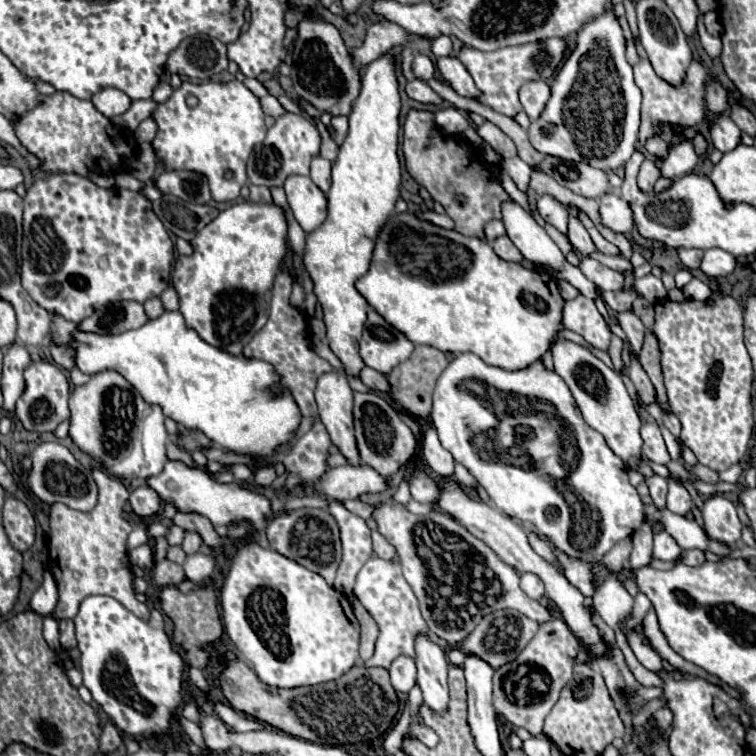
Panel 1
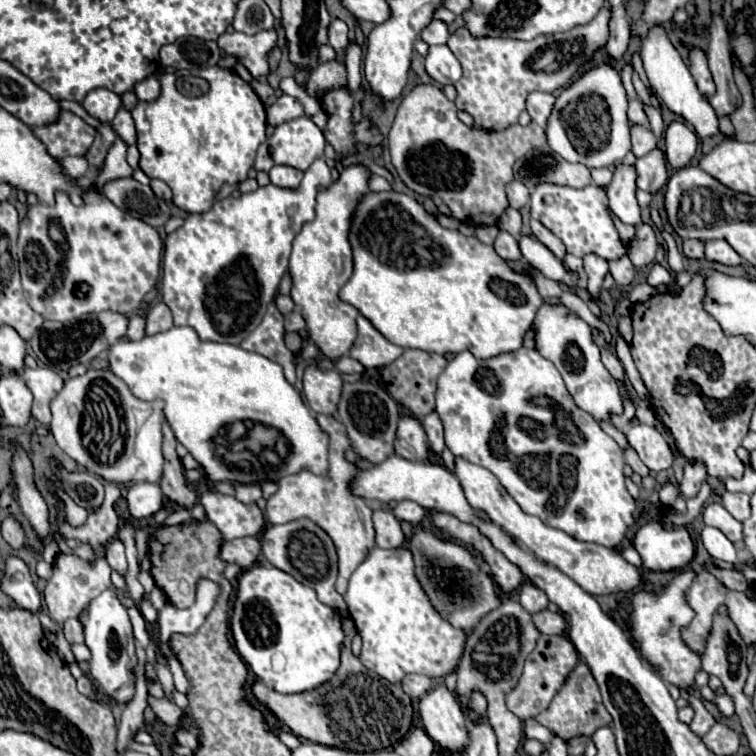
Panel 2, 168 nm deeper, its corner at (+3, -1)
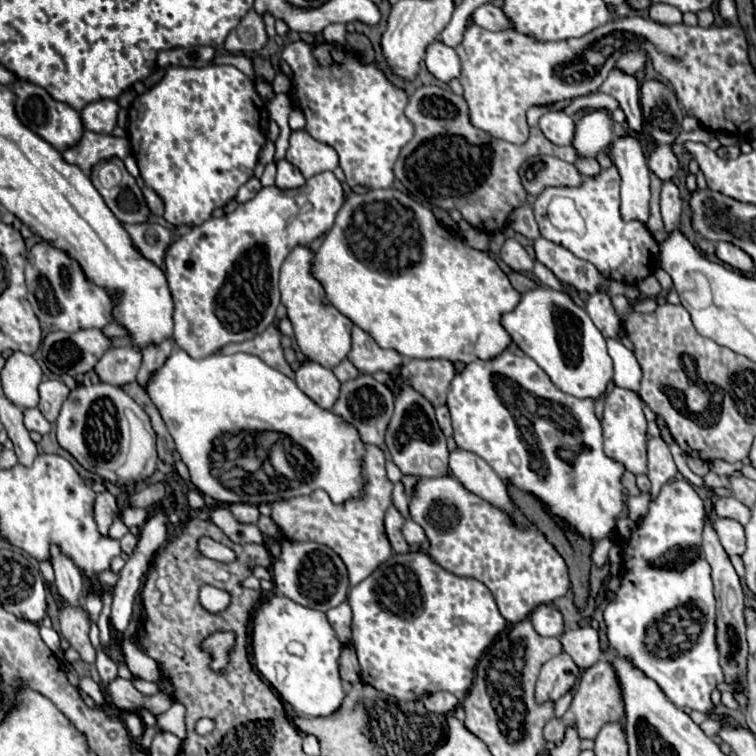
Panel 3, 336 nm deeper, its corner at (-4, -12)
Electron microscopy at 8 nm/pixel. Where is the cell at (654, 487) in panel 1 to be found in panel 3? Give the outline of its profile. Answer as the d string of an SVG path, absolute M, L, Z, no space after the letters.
M613 388L605 398L605 410L603 410L603 440L605 440L605 454L623 464L625 470L633 474L645 474L647 472L647 420L643 416L641 398L623 388Z

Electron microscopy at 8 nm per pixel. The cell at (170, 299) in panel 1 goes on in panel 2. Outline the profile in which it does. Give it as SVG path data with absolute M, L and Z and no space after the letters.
M156 303L148 309L146 313L146 333L160 333L170 329L172 323L172 311L168 309L166 303Z

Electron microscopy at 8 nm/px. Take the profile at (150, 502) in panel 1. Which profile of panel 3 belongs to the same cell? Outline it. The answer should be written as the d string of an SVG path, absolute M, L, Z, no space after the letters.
M125 508L125 510L121 512L121 522L123 522L127 528L131 528L131 526L137 526L137 528L139 528L139 526L145 524L147 516L149 516L149 512L143 510L143 508Z

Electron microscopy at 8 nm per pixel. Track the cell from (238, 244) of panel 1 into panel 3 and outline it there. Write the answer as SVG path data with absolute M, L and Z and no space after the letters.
M321 172L313 178L309 178L305 182L305 186L301 188L293 188L293 190L281 190L277 186L265 186L261 188L253 200L245 202L245 204L239 204L237 210L233 210L231 214L225 214L223 218L211 218L207 222L203 222L201 226L195 226L191 232L183 234L179 240L175 240L167 254L165 254L165 274L167 274L167 282L169 282L169 290L173 294L173 302L175 302L175 314L173 314L173 320L175 320L175 344L179 348L183 348L191 358L205 358L205 356L211 356L215 354L221 346L229 344L229 342L245 342L245 340L251 340L255 338L257 334L261 334L267 326L271 326L275 322L275 310L279 306L279 288L277 288L277 282L279 282L279 268L283 264L283 260L287 258L287 254L299 246L299 244L311 244L313 240L317 240L319 236L323 236L331 224L335 222L335 214L339 212L339 208L343 206L343 188L339 184L339 180L335 178L333 172Z

